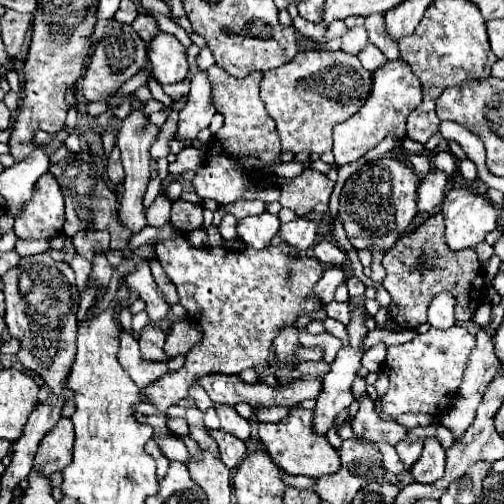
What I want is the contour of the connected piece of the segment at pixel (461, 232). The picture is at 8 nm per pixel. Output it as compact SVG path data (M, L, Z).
M463 188L449 190L441 212L445 216L445 240L451 250L475 248L497 228L497 210L493 204Z

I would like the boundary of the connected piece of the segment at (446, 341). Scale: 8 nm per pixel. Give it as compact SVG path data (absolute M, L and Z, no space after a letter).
M463 326L447 330L429 328L429 332L417 334L411 342L389 346L385 360L389 390L381 398L381 410L393 418L407 412L437 414L439 404L457 394L473 346L475 336L471 336Z

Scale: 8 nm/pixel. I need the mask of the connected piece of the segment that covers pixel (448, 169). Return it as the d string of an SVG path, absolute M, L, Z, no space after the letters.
M439 152L433 157L432 161L437 167L440 167L440 170L443 170L449 178L457 174L456 158L450 152Z

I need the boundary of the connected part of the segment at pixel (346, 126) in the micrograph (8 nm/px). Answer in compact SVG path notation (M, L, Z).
M387 62L383 68L373 72L373 90L365 106L353 114L349 120L341 122L333 130L333 156L339 166L359 160L365 152L375 148L389 132L395 132L397 138L405 136L405 122L411 110L421 102L421 82L415 78L413 70L403 62Z

